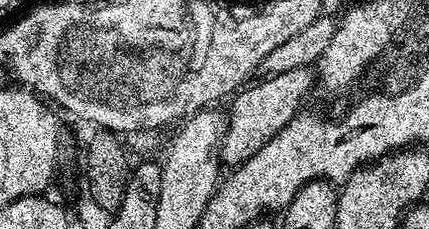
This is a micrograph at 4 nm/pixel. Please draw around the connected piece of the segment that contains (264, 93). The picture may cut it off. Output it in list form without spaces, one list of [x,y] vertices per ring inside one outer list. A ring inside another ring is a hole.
[[[308,68],[274,73],[266,78],[258,85],[246,84],[232,98],[233,106],[227,109],[227,124],[219,146],[222,166],[236,167],[251,159],[251,155],[255,155],[263,143],[273,139],[279,131],[283,131],[283,127],[287,127],[287,123],[291,123],[293,116],[306,104],[315,85],[314,74]]]

